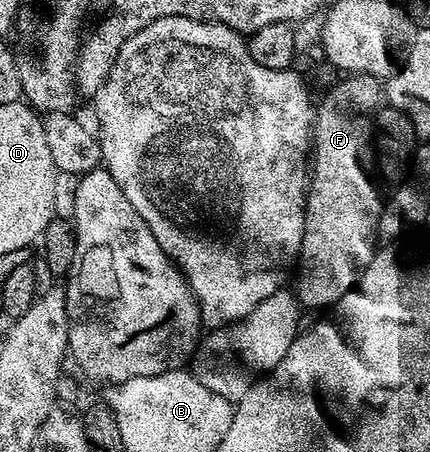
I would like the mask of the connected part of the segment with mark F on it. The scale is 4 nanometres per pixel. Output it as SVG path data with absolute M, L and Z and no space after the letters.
M326 108L320 114L318 123L318 161L316 176L306 190L304 206L304 234L300 244L296 287L294 294L301 306L308 309L324 309L335 306L336 302L355 289L360 274L377 256L378 230L380 214L384 211L384 199L380 197L380 189L372 182L372 177L364 165L364 156L368 153L368 145L374 141L374 125L371 120L359 116L354 111L350 115L339 114L335 109Z

